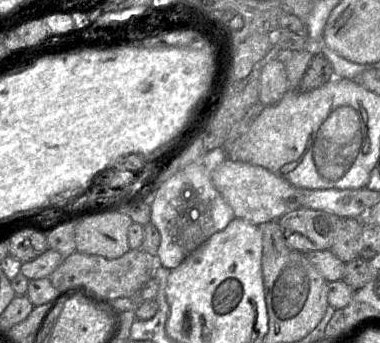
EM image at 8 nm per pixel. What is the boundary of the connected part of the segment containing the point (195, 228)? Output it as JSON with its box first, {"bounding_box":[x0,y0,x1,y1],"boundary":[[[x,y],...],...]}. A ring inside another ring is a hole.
{"bounding_box":[148,147,235,270],"boundary":[[[222,147],[209,151],[159,185],[148,202],[151,207],[150,222],[161,236],[157,258],[163,267],[170,270],[178,267],[189,254],[235,218],[233,209],[211,181],[212,171],[226,159]]]}

